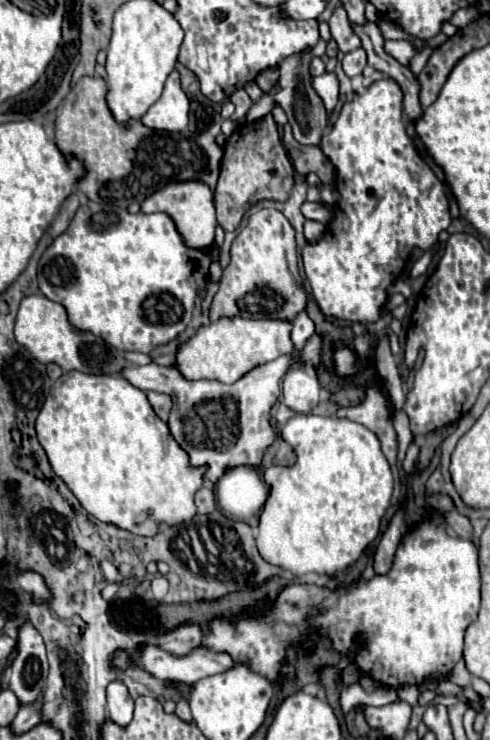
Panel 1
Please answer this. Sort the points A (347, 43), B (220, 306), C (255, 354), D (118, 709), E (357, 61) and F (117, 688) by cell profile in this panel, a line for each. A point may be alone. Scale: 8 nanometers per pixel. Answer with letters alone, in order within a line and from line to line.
A
B
C
D F
E

